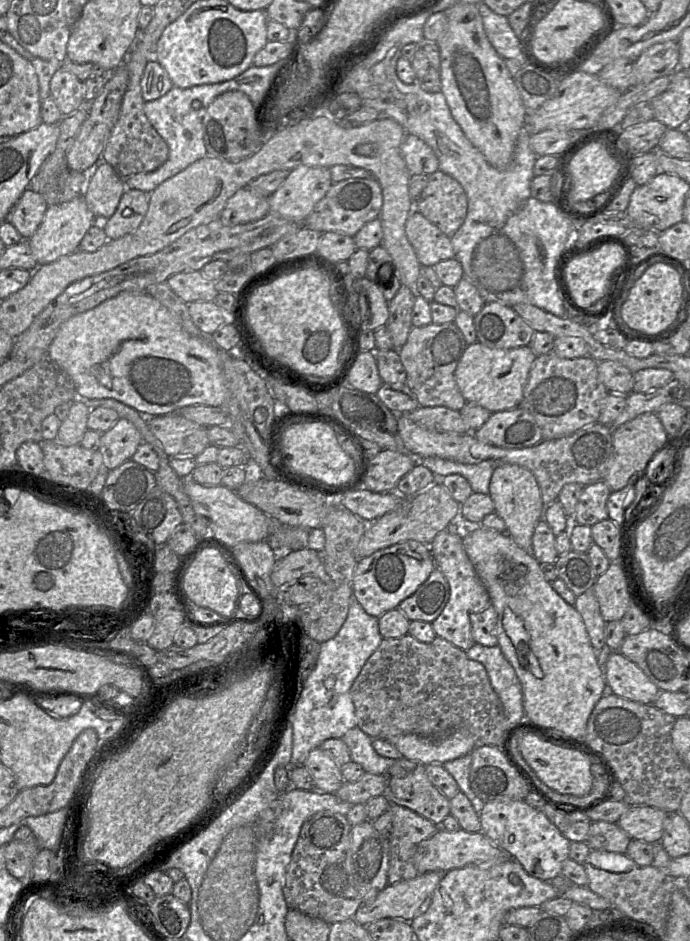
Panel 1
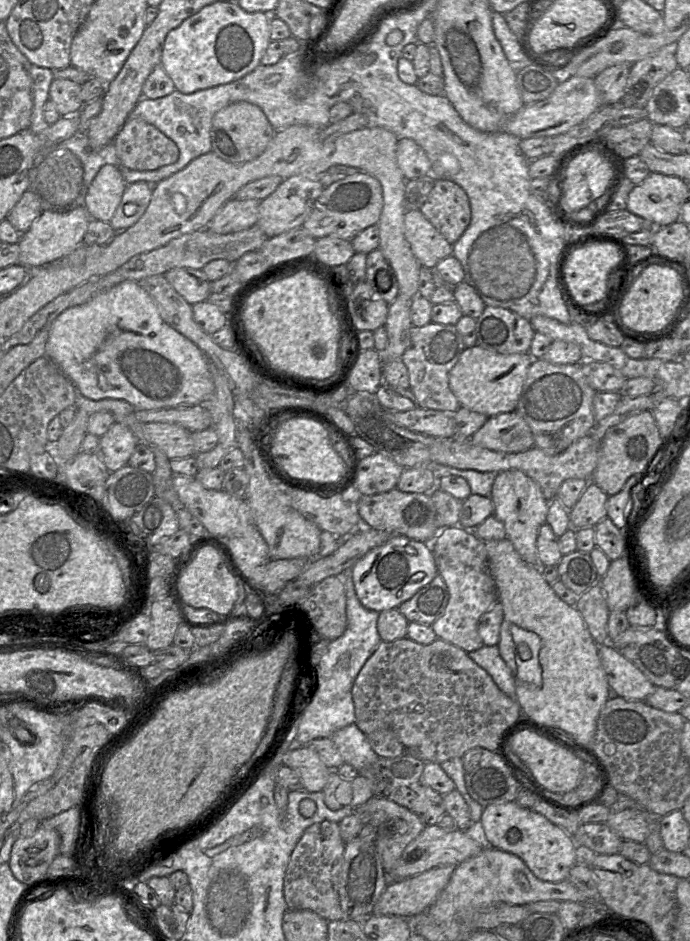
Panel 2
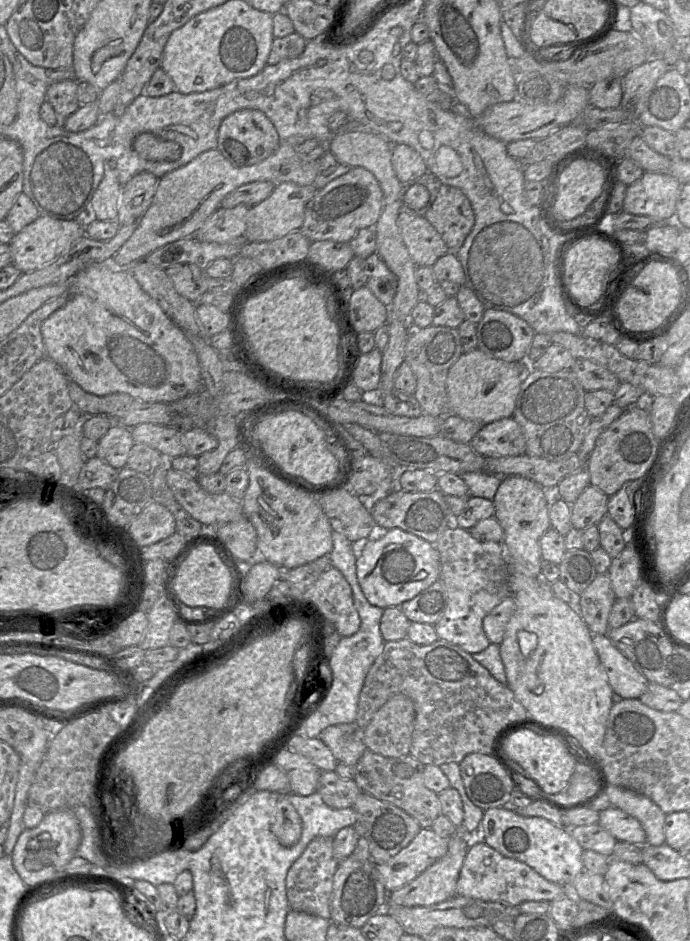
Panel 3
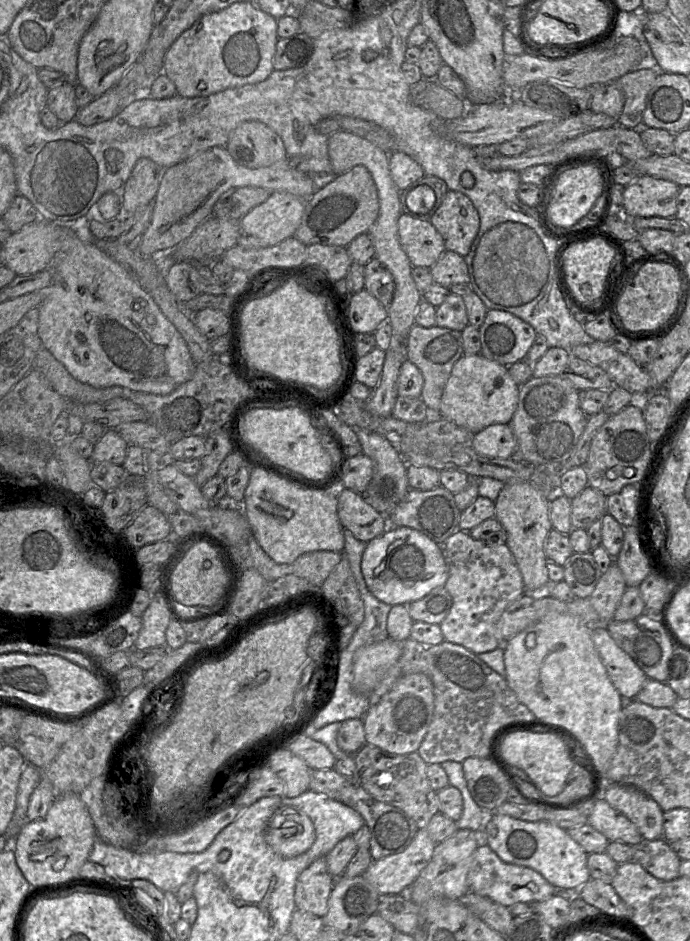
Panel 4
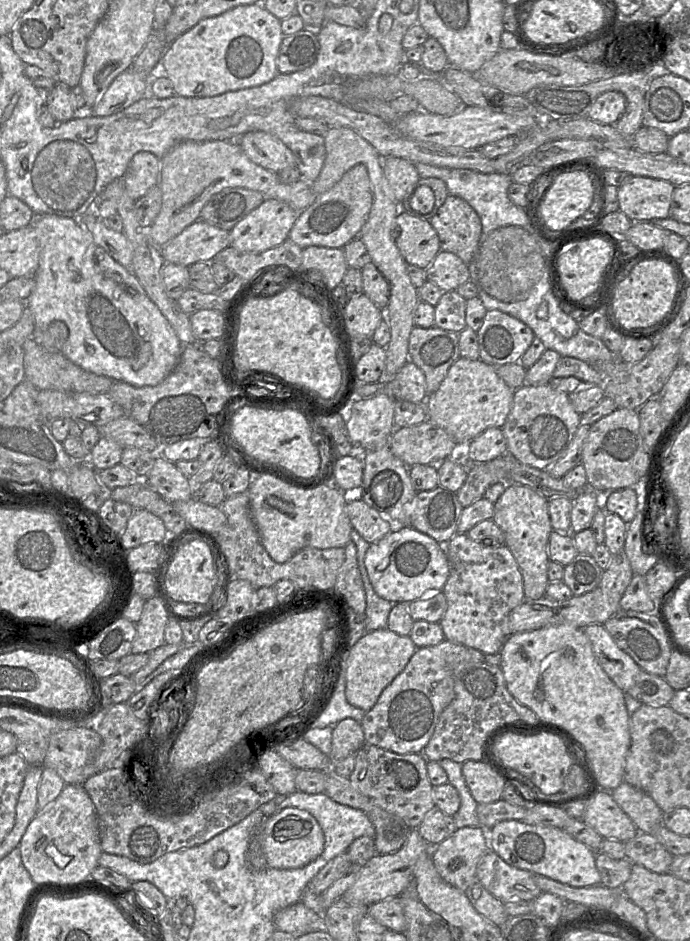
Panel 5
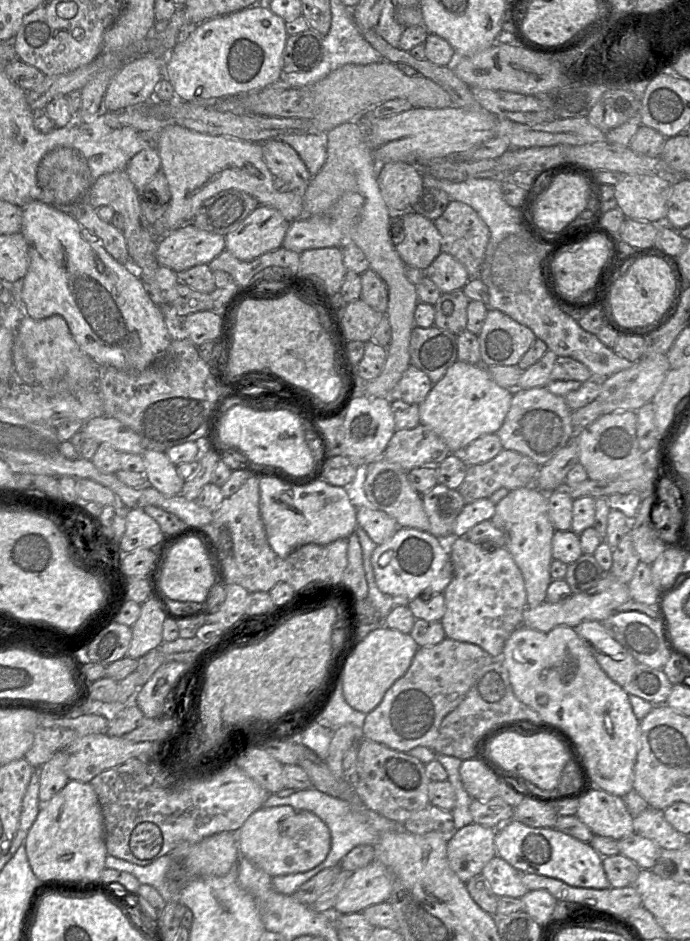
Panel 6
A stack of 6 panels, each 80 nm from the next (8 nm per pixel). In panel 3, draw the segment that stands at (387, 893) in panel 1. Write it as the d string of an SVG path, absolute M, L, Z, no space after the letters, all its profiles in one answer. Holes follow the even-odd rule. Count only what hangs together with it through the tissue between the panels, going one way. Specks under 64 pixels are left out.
M458 829L457 833L448 839L448 851L445 856L433 863L415 879L388 894L388 900L405 907L432 906L456 895L456 885L459 878L469 840L466 832Z

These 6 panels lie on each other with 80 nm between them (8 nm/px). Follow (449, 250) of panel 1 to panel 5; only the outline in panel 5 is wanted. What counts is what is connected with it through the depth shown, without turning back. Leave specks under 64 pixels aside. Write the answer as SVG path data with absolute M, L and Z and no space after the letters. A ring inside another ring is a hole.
M402 210L396 217L396 245L407 264L427 269L441 251L437 232L429 221Z

